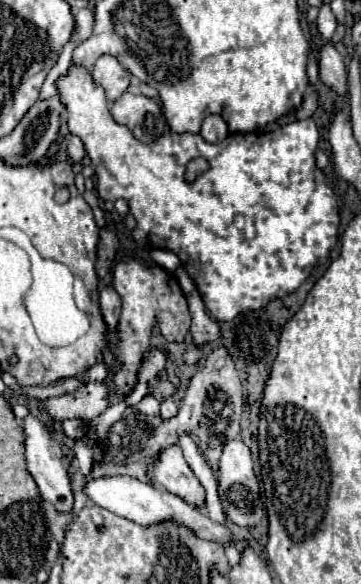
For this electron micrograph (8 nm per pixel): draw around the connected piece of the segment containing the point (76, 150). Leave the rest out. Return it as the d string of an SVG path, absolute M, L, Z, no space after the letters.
M70 137L68 147L66 147L66 153L68 153L68 157L70 157L72 163L80 163L84 159L84 155L86 155L84 145L82 145L82 141L78 137Z

